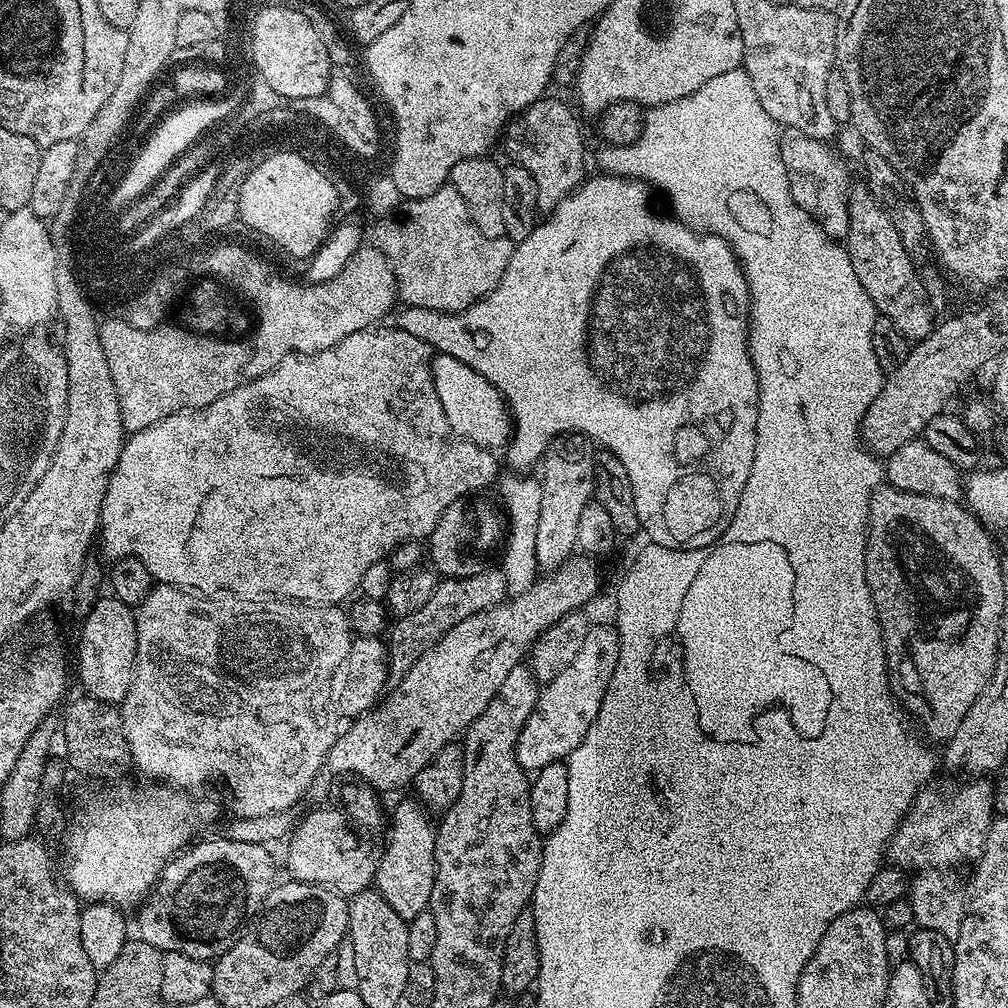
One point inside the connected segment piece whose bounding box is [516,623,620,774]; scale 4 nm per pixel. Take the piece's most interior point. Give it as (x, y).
(567, 706)

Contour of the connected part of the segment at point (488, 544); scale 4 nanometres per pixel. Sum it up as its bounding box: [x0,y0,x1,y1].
[427,491,506,578]

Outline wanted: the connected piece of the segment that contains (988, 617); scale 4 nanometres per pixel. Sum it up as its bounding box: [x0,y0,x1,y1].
[866,486,1006,742]

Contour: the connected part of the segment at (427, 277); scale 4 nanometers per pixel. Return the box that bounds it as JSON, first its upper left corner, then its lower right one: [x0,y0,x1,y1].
[378,186,513,312]

